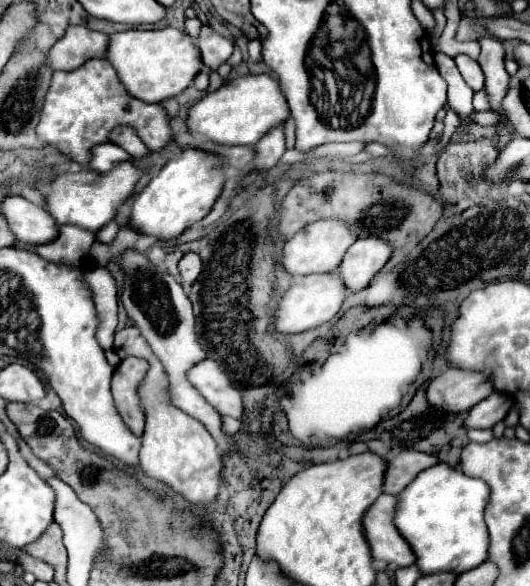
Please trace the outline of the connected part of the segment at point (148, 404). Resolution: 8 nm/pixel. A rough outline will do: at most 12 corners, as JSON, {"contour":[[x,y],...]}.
{"contour":[[136,327],[120,357],[150,363],[140,467],[194,505],[218,497],[224,469],[200,421],[168,403],[166,373]]}

